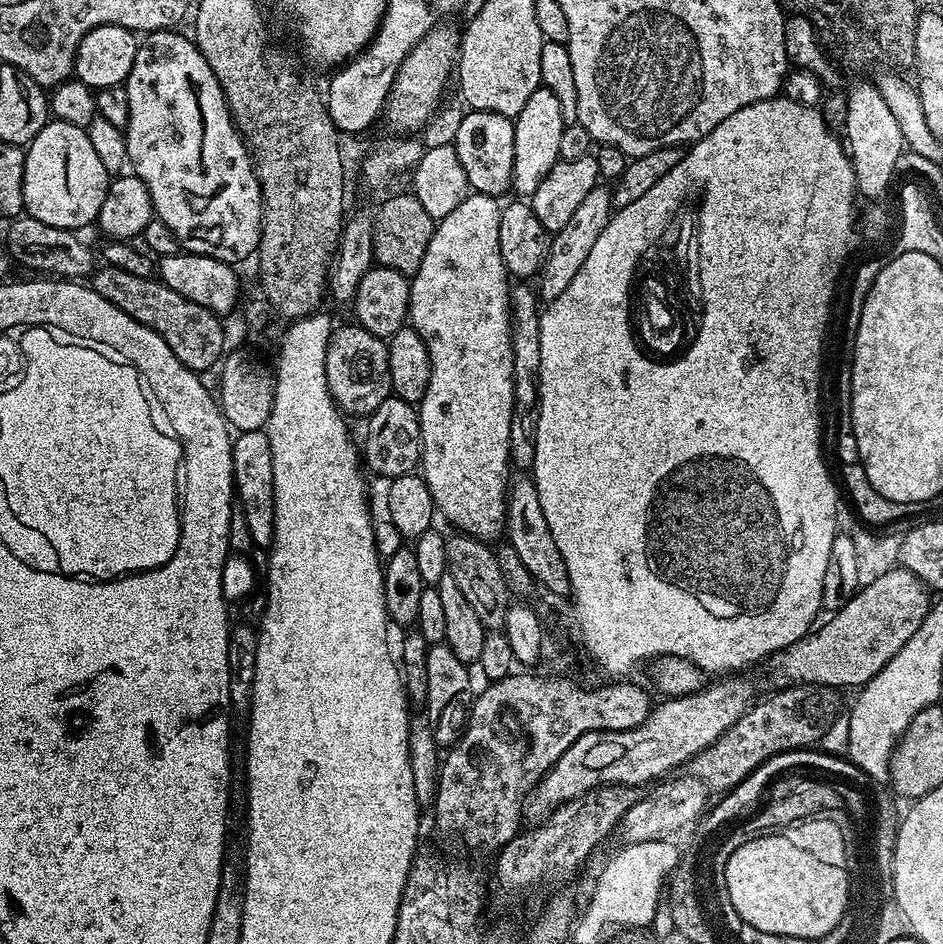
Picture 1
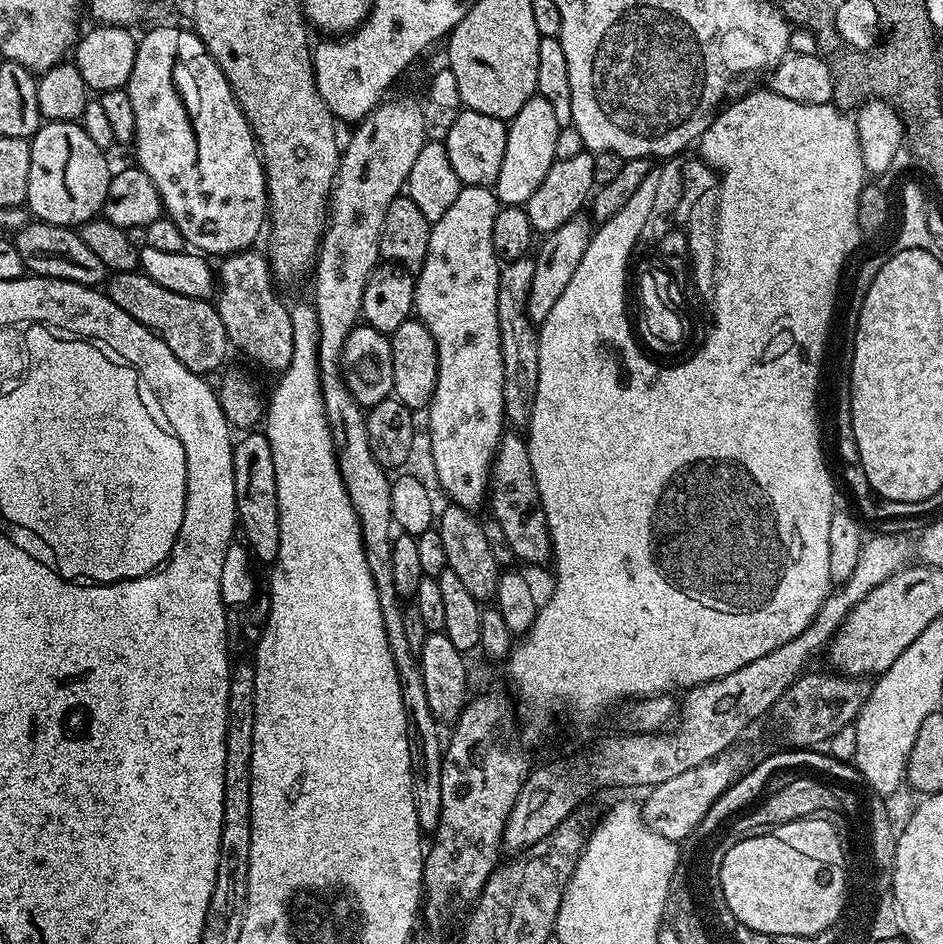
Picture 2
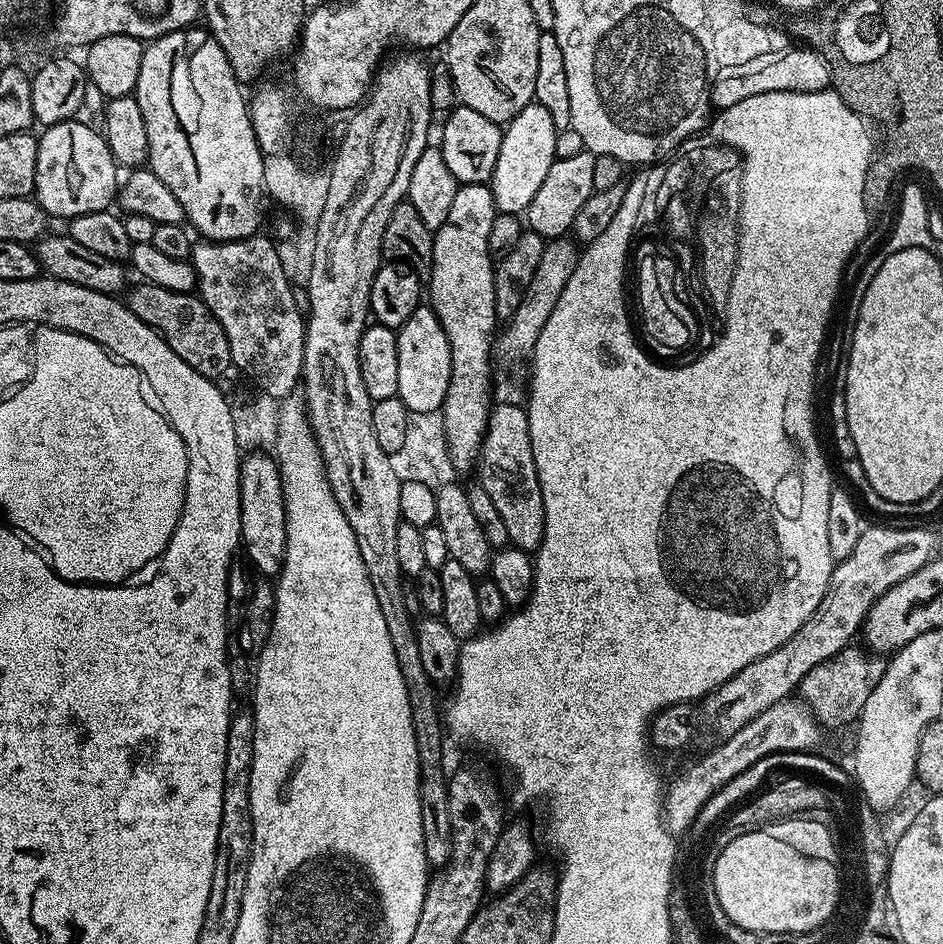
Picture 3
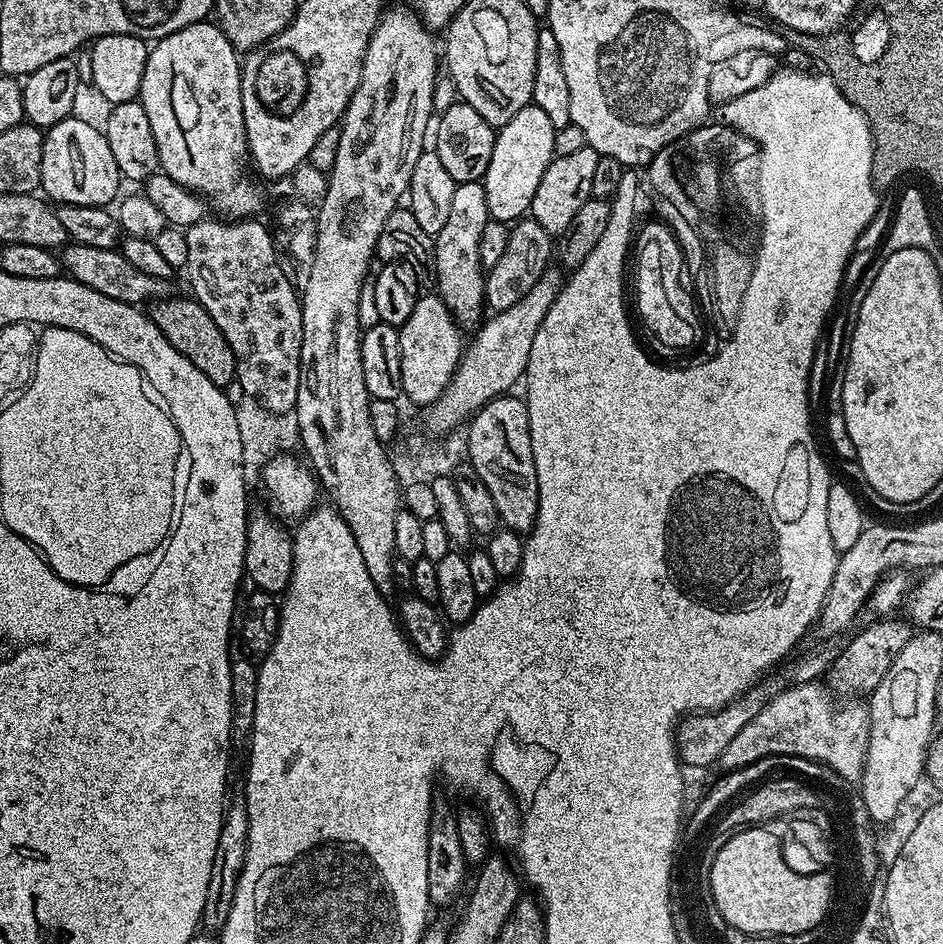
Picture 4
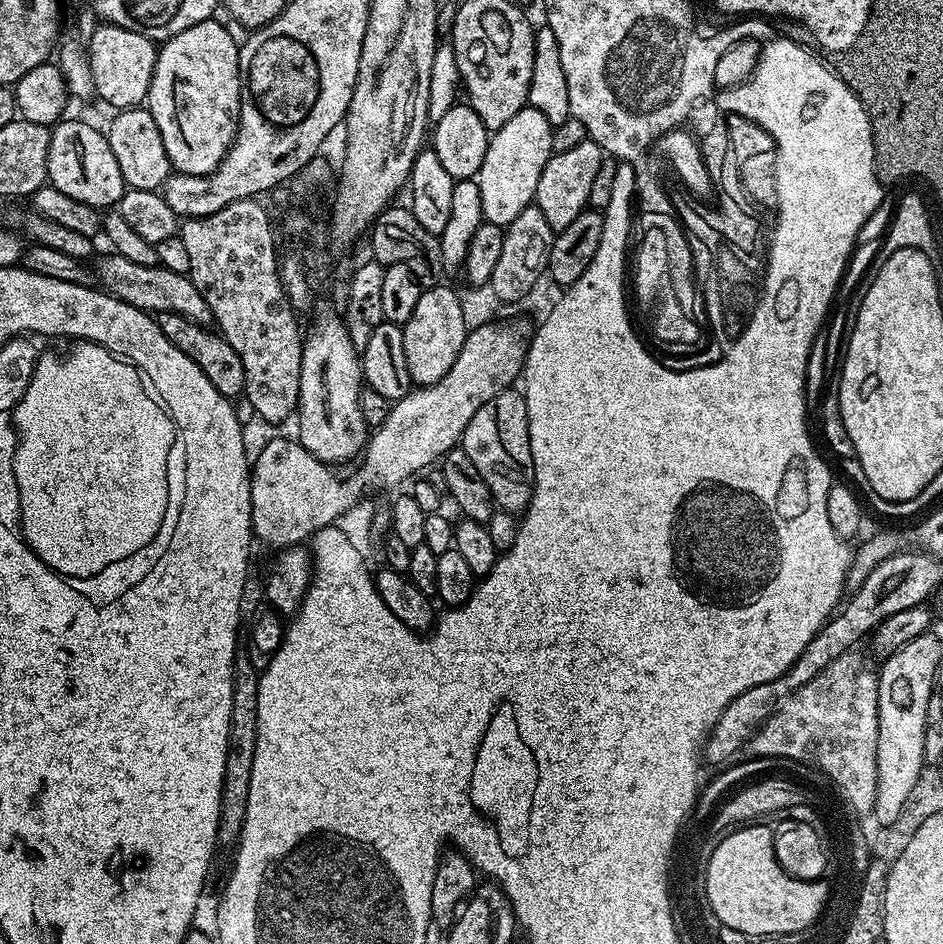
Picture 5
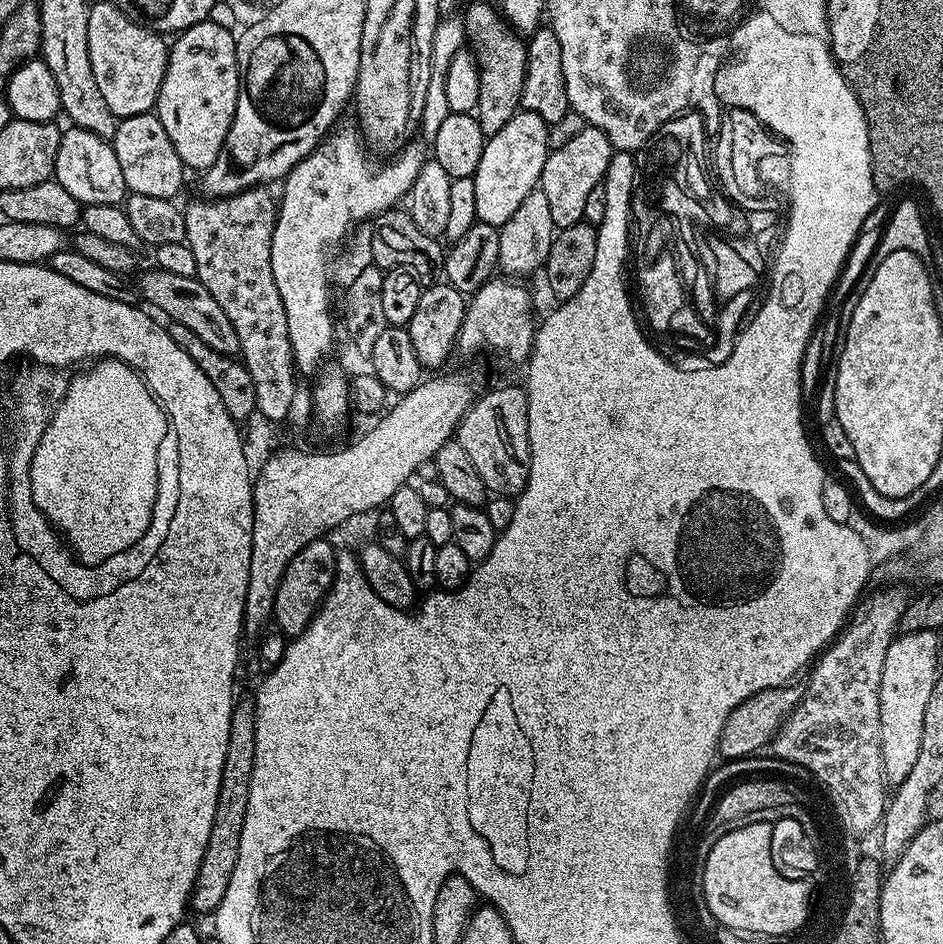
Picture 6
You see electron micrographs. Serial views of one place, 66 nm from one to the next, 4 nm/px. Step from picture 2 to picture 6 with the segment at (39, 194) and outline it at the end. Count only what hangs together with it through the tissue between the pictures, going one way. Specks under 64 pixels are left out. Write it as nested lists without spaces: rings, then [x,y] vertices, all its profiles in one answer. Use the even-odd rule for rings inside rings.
[[[68,126],[61,131],[54,178],[66,190],[70,190],[70,194],[74,194],[74,198],[78,198],[84,206],[123,205],[126,199],[122,166],[118,166],[118,158],[114,154],[111,143],[85,128]]]

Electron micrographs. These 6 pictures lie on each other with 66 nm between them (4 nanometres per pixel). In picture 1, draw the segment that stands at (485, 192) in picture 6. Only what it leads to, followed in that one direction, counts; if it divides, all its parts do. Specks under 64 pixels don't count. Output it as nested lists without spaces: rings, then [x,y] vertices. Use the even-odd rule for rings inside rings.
[[[538,87],[526,101],[519,114],[514,117],[514,174],[512,188],[520,198],[531,198],[534,190],[538,190],[542,178],[550,174],[550,170],[560,159],[558,145],[562,139],[565,123],[562,109],[558,107],[558,98],[550,94],[546,87]]]

